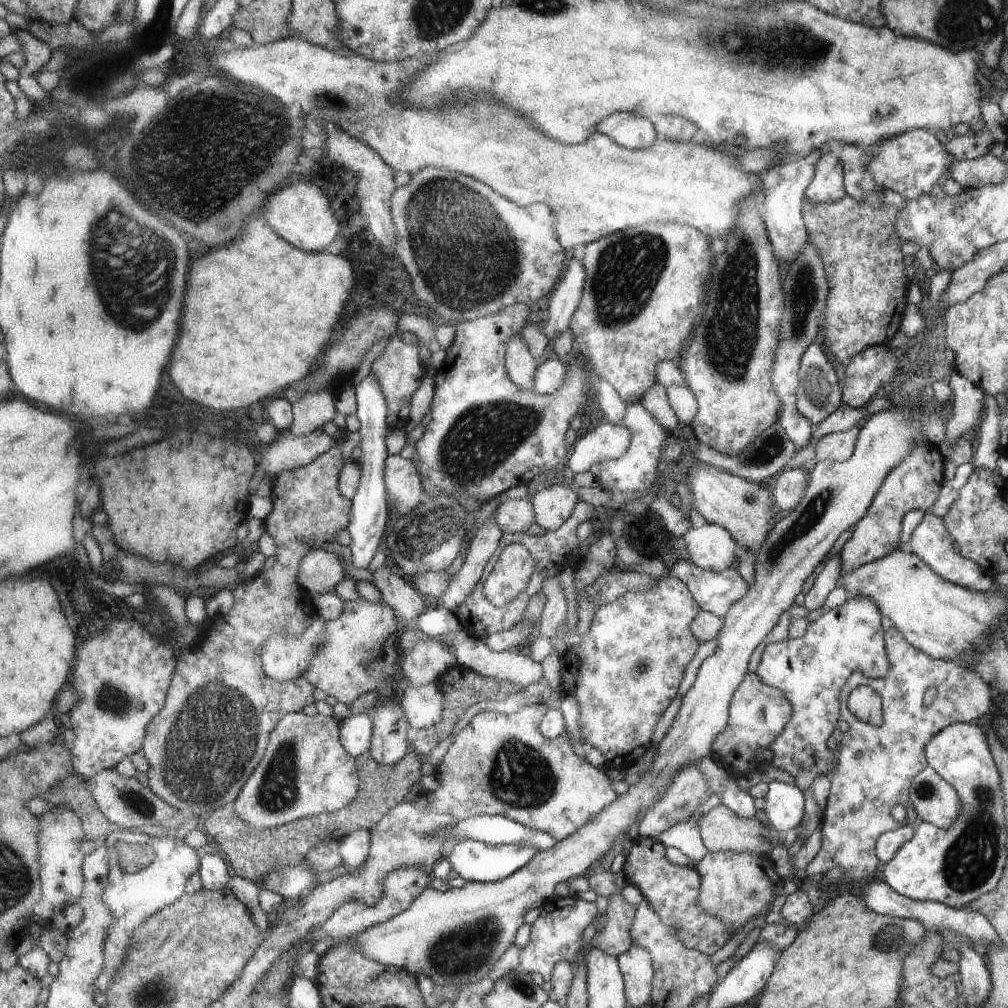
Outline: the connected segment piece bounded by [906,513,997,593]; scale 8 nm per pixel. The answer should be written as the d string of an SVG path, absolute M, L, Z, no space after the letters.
M925 513L919 525L911 532L911 539L907 543L906 550L919 558L925 567L928 567L944 582L975 593L992 592L997 588L991 578L987 577L981 568L970 560L970 557L961 556L955 552L954 542L949 538L942 520L931 513Z

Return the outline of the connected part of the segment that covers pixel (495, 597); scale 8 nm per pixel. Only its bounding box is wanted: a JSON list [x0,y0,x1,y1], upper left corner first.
[484,543,536,607]

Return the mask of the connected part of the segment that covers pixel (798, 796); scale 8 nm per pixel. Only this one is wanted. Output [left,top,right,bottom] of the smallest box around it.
[760,782,804,832]

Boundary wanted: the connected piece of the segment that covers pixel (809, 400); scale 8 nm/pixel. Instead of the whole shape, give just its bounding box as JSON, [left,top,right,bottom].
[794,343,841,427]

